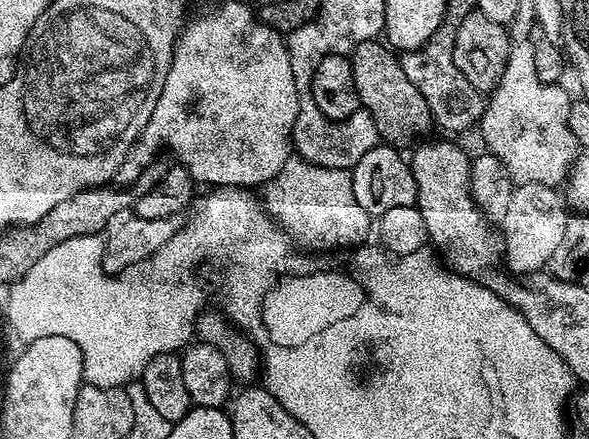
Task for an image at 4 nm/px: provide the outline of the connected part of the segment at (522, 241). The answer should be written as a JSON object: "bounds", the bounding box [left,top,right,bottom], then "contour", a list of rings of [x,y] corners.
{"bounds":[500,183,567,277],"contour":[[[527,183],[515,186],[512,201],[508,204],[508,213],[504,213],[500,224],[506,270],[519,277],[541,272],[564,238],[567,214],[567,204],[555,188]]]}

